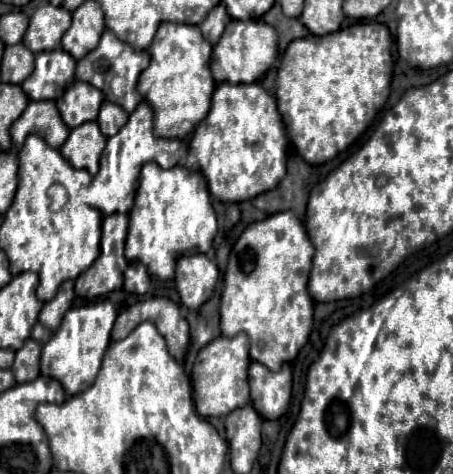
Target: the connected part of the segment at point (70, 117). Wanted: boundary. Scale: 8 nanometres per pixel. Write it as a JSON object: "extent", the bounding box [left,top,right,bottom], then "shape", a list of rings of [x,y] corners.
{"extent":[58,81,104,129],"shape":[[[76,81],[58,101],[58,109],[60,115],[64,119],[64,123],[74,129],[86,121],[96,121],[100,105],[104,101],[102,91],[98,91],[96,87],[92,87],[90,83],[82,83]]]}

